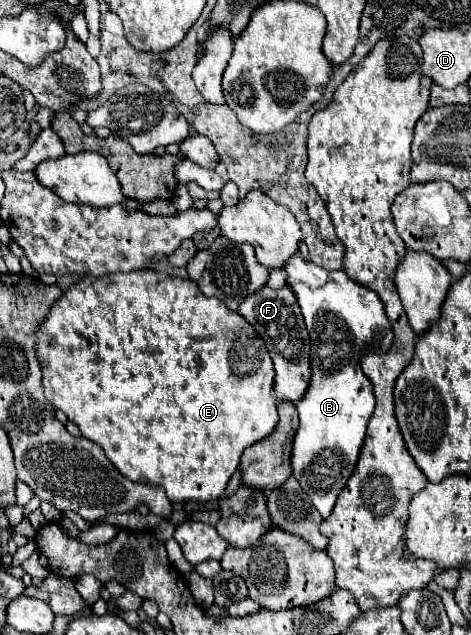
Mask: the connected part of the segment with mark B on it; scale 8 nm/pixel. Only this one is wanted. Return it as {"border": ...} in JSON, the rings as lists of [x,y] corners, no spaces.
{"border":[[[300,255],[290,259],[290,263],[286,263],[286,271],[290,277],[288,285],[296,291],[296,299],[302,307],[302,315],[310,333],[310,353],[312,353],[310,385],[304,397],[296,401],[300,427],[292,447],[292,475],[300,481],[302,489],[310,495],[318,513],[322,517],[328,517],[336,503],[338,493],[344,489],[358,463],[358,455],[366,435],[366,423],[374,411],[372,383],[360,369],[360,359],[368,351],[364,347],[370,347],[372,351],[388,353],[388,349],[392,347],[394,333],[392,333],[392,323],[388,323],[390,319],[384,313],[384,303],[380,301],[380,297],[372,289],[352,281],[344,271],[326,271],[314,265],[312,261],[304,261]]]}

